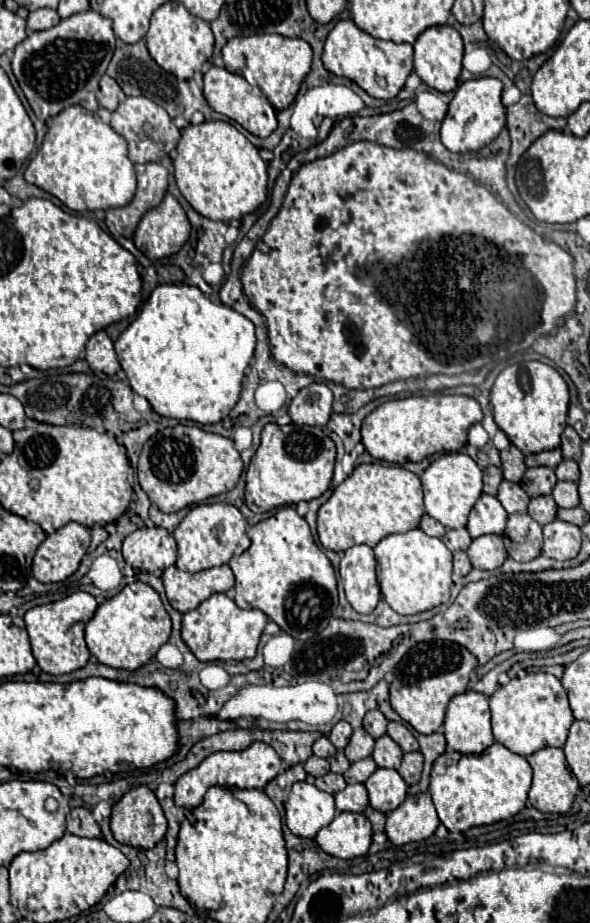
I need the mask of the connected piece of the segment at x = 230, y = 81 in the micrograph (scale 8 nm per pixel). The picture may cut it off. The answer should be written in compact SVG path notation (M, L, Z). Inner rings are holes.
M210 66L210 70L204 74L204 98L210 104L212 110L216 110L218 114L228 116L230 120L238 122L244 130L252 132L254 136L266 138L270 136L278 122L276 122L276 112L272 108L272 104L266 100L266 96L262 96L258 86L250 86L242 76L228 72L226 68L218 68L218 66Z

